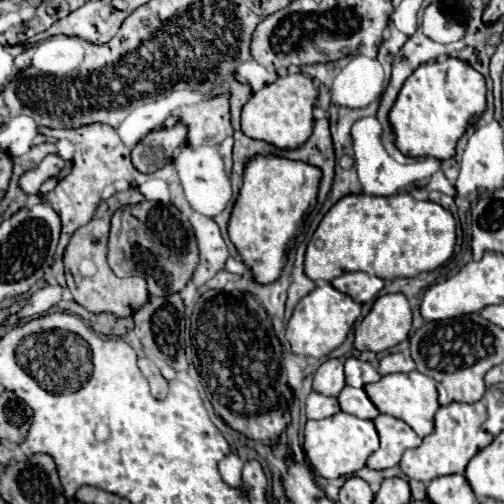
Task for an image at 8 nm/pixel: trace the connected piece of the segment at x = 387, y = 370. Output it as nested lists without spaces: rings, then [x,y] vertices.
[[[390,353],[380,361],[378,373],[380,375],[390,375],[390,373],[410,373],[416,369],[416,363],[412,357],[402,355],[402,353]]]

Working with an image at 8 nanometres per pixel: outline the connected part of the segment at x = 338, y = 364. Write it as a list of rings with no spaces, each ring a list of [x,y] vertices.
[[[328,359],[324,361],[318,371],[314,373],[314,391],[322,395],[338,397],[338,393],[344,389],[344,365],[340,359]]]

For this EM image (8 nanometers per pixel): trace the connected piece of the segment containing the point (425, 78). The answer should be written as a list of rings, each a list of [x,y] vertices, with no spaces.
[[[444,59],[444,61],[434,61],[434,63],[424,63],[420,65],[402,85],[394,107],[390,109],[390,125],[396,135],[396,147],[408,155],[408,157],[434,157],[438,161],[454,157],[456,141],[462,137],[462,133],[472,125],[474,121],[480,119],[482,111],[486,107],[486,85],[484,77],[474,71],[470,65],[458,61],[458,59]]]

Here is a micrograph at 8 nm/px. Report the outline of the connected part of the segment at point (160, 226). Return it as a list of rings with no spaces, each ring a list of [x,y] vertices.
[[[142,201],[132,207],[120,207],[112,215],[108,263],[120,277],[138,273],[146,279],[150,295],[170,295],[182,291],[198,265],[198,247],[190,229],[186,229],[170,211],[158,201]]]

